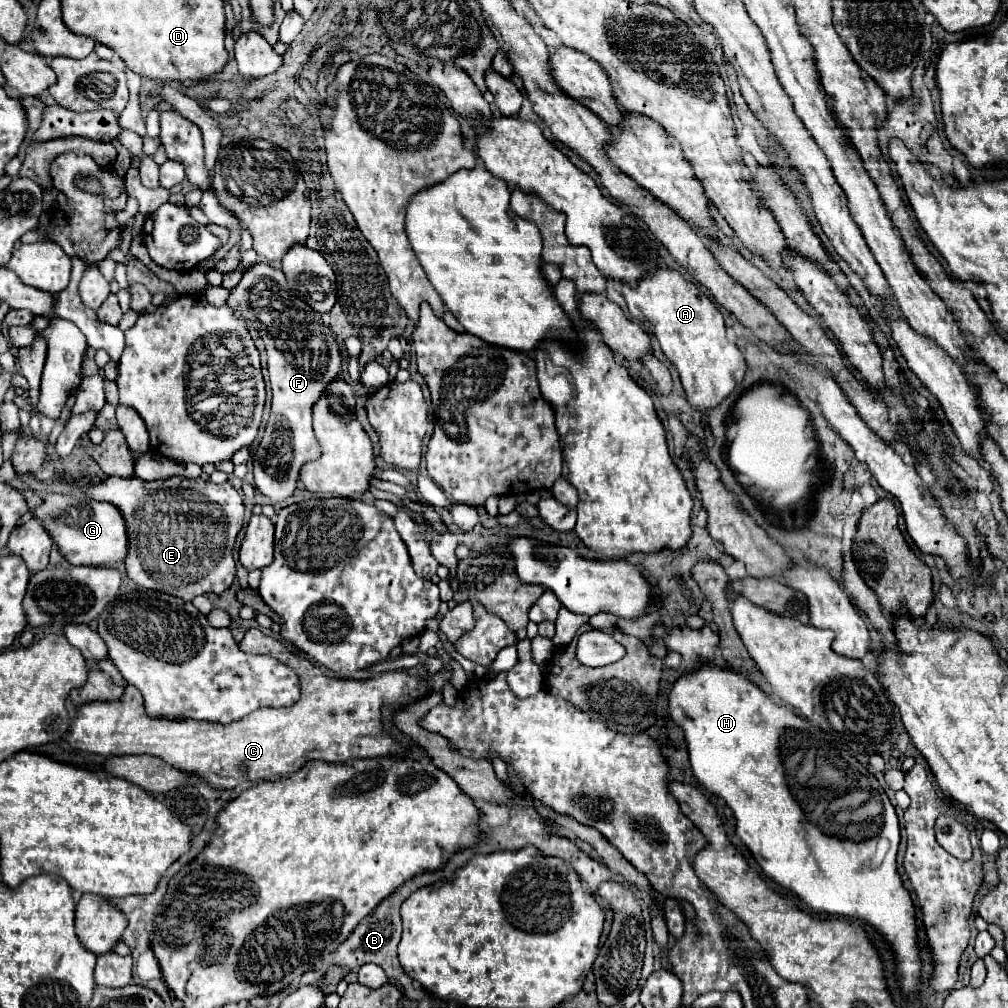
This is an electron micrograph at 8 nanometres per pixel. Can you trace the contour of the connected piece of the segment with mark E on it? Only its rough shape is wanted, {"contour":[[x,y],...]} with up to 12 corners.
{"contour":[[106,478],[128,578],[186,602],[236,576],[230,482]]}

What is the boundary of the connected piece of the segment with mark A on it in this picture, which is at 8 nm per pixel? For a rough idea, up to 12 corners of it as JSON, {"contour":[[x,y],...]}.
{"contour":[[674,270],[624,286],[696,410],[744,380],[722,312]]}

